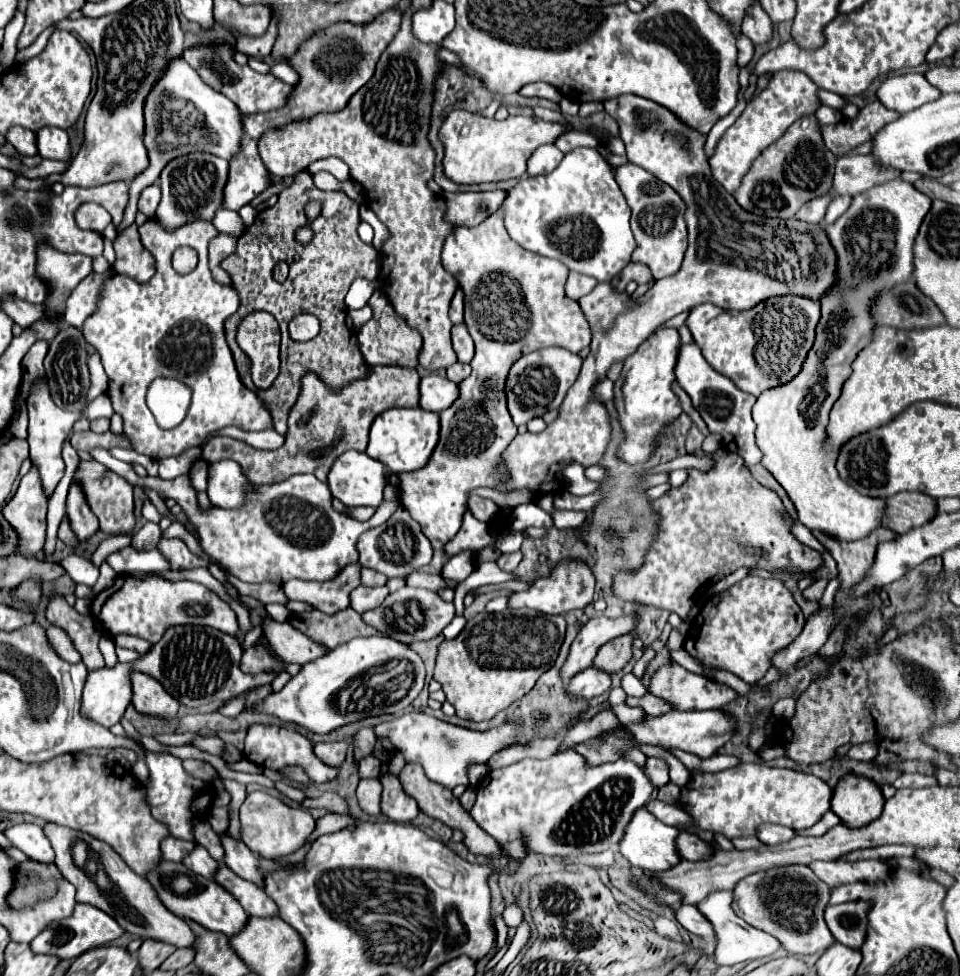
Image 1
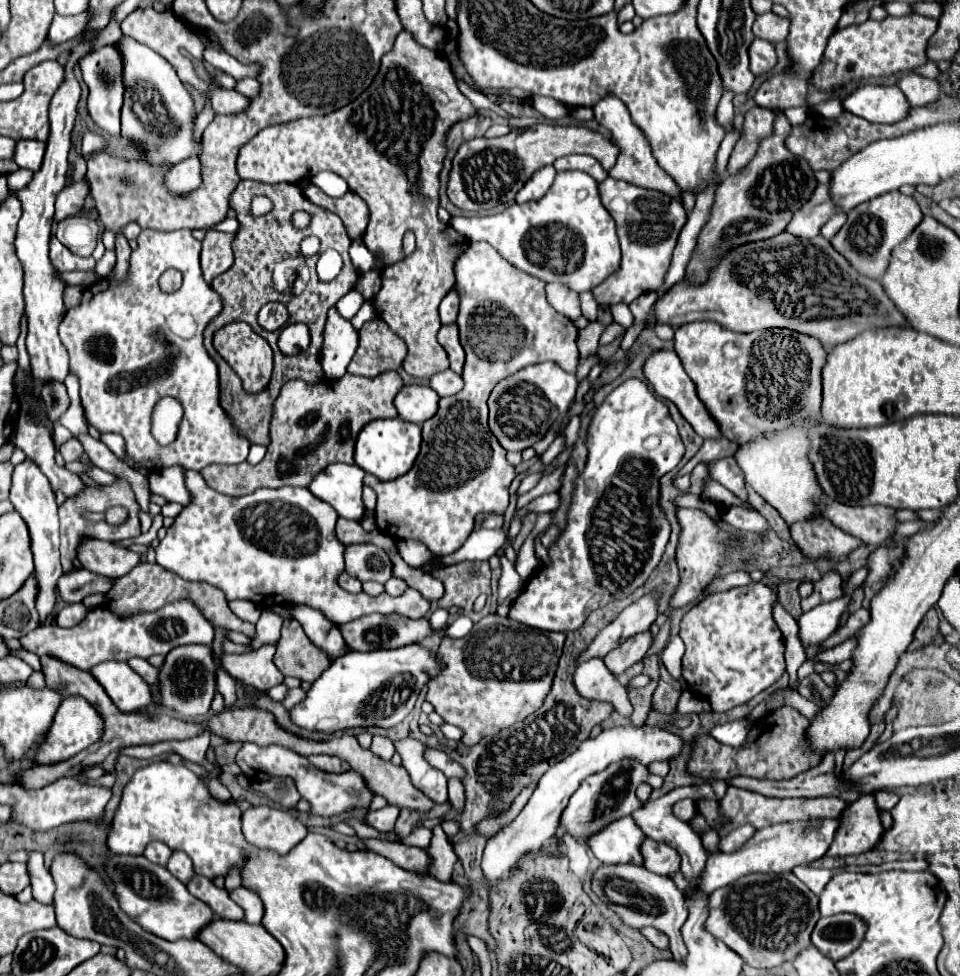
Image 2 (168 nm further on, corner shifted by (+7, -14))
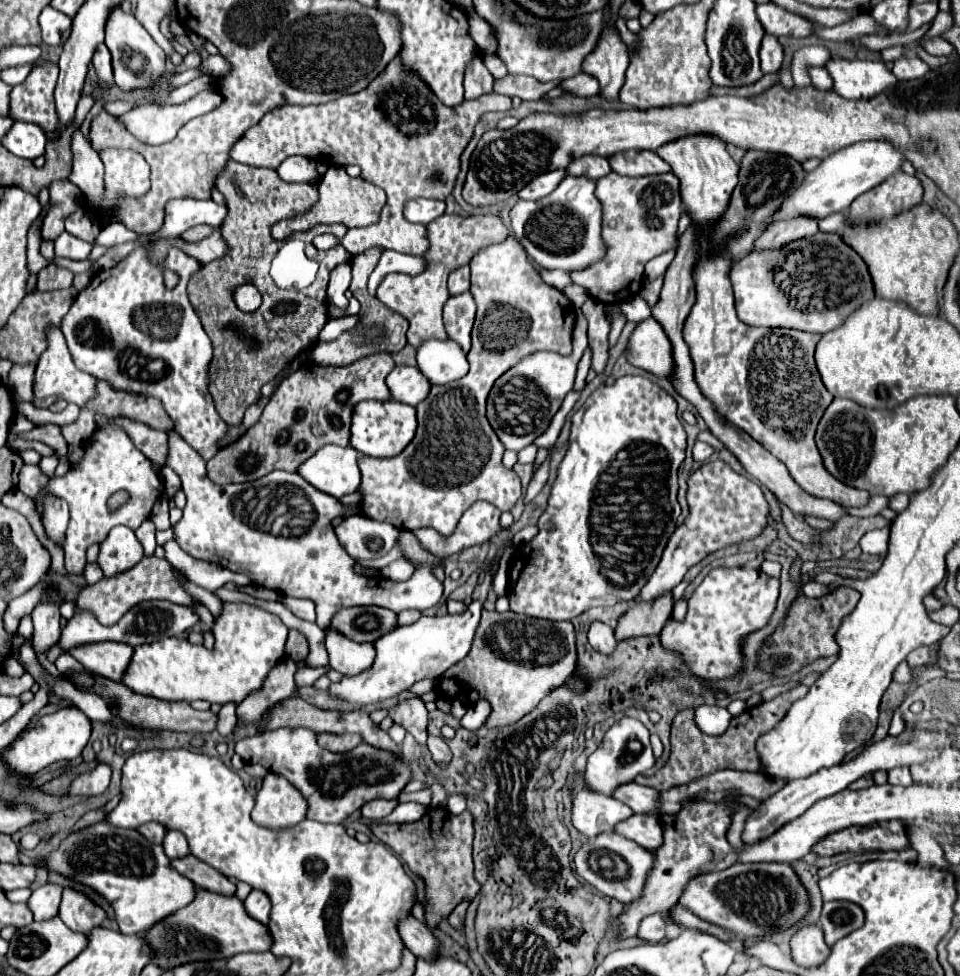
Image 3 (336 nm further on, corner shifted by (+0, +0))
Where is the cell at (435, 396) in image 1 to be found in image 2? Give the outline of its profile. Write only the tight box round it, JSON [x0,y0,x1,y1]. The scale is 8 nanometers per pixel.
[394,385,438,425]

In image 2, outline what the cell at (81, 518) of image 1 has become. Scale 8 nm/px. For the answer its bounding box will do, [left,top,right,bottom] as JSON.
[78,539,140,579]

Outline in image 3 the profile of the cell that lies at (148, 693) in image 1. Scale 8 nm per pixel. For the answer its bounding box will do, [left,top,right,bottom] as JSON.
[69,641,133,681]

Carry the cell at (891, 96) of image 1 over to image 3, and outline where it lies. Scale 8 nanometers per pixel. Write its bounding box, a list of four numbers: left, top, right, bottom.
[827,59,897,101]

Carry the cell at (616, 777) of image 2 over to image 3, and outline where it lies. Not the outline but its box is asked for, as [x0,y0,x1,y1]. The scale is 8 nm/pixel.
[585,717,655,797]

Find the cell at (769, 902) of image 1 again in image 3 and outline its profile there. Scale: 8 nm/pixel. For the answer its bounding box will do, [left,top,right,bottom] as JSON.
[679,863,811,941]

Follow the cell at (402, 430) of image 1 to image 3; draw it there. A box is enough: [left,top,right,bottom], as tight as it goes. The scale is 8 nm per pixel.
[351,401,417,457]

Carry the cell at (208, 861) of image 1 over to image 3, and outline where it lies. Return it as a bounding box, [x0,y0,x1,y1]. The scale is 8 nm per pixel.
[163,831,191,859]

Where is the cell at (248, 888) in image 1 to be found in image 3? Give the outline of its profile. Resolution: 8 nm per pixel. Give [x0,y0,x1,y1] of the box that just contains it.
[171,855,235,895]

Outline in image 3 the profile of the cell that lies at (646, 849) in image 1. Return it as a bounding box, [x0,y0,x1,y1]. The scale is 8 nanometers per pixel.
[573,787,631,839]

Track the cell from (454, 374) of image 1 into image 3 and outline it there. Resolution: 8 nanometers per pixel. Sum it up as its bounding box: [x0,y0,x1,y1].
[417,341,469,385]

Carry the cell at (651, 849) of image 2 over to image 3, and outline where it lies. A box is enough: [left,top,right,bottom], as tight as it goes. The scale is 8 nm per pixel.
[615,815,663,851]

